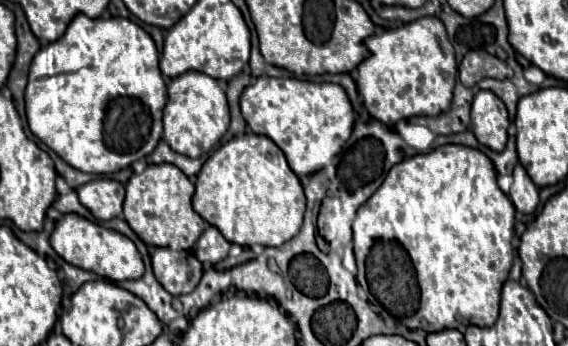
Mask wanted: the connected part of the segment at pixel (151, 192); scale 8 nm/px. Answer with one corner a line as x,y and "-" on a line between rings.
151,164
143,174
129,178
125,192
123,218
145,244
171,250
191,250
195,246
205,220
191,208
195,186
177,166

